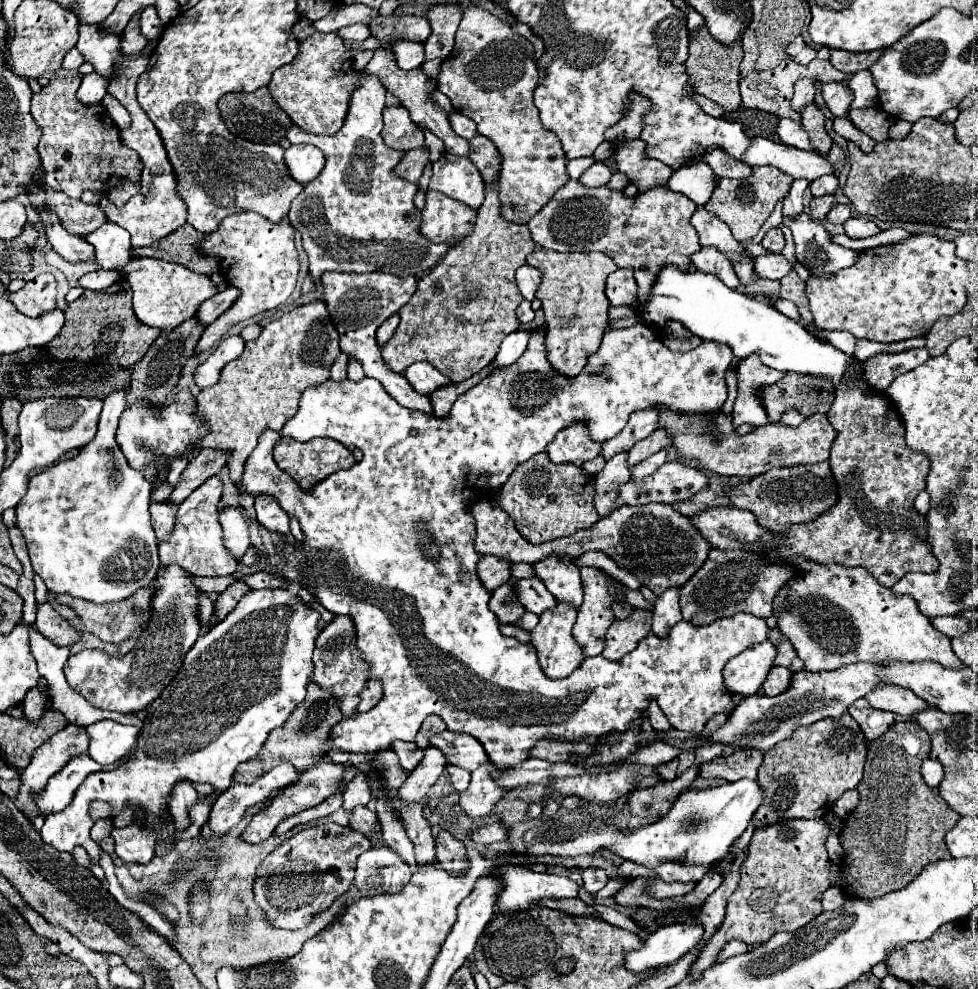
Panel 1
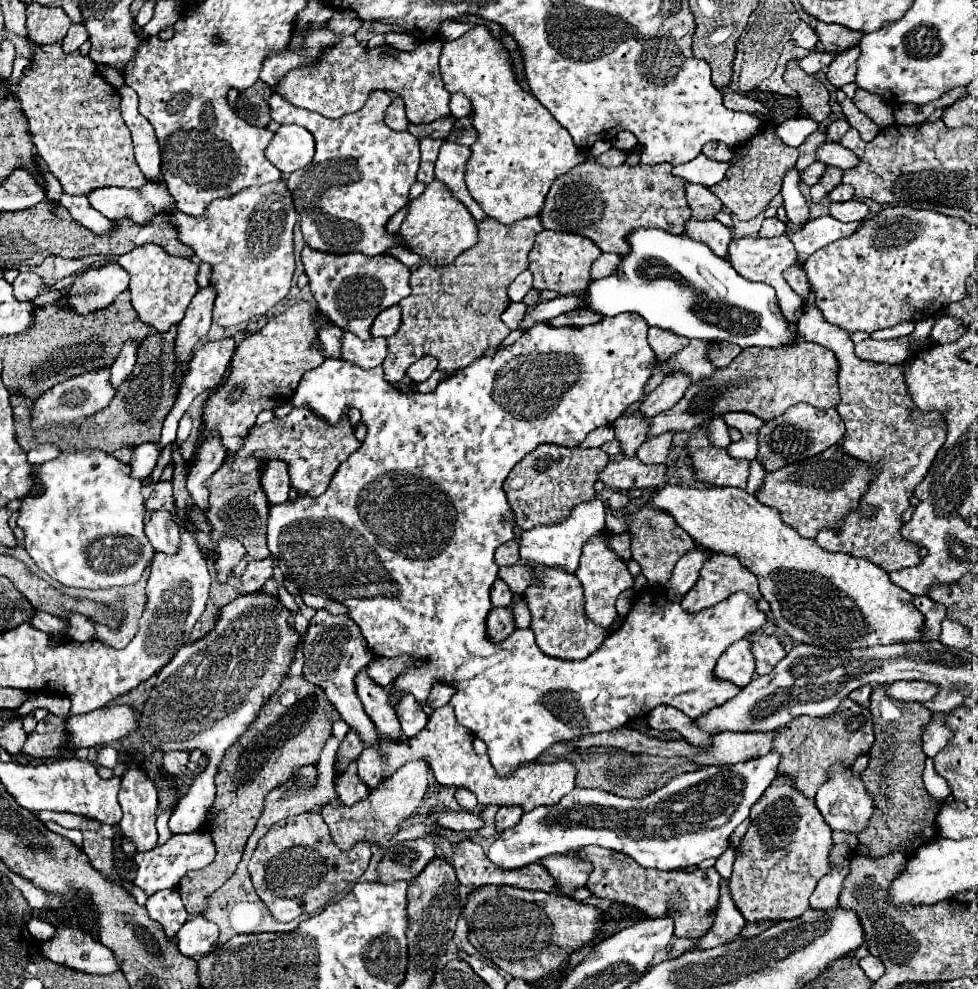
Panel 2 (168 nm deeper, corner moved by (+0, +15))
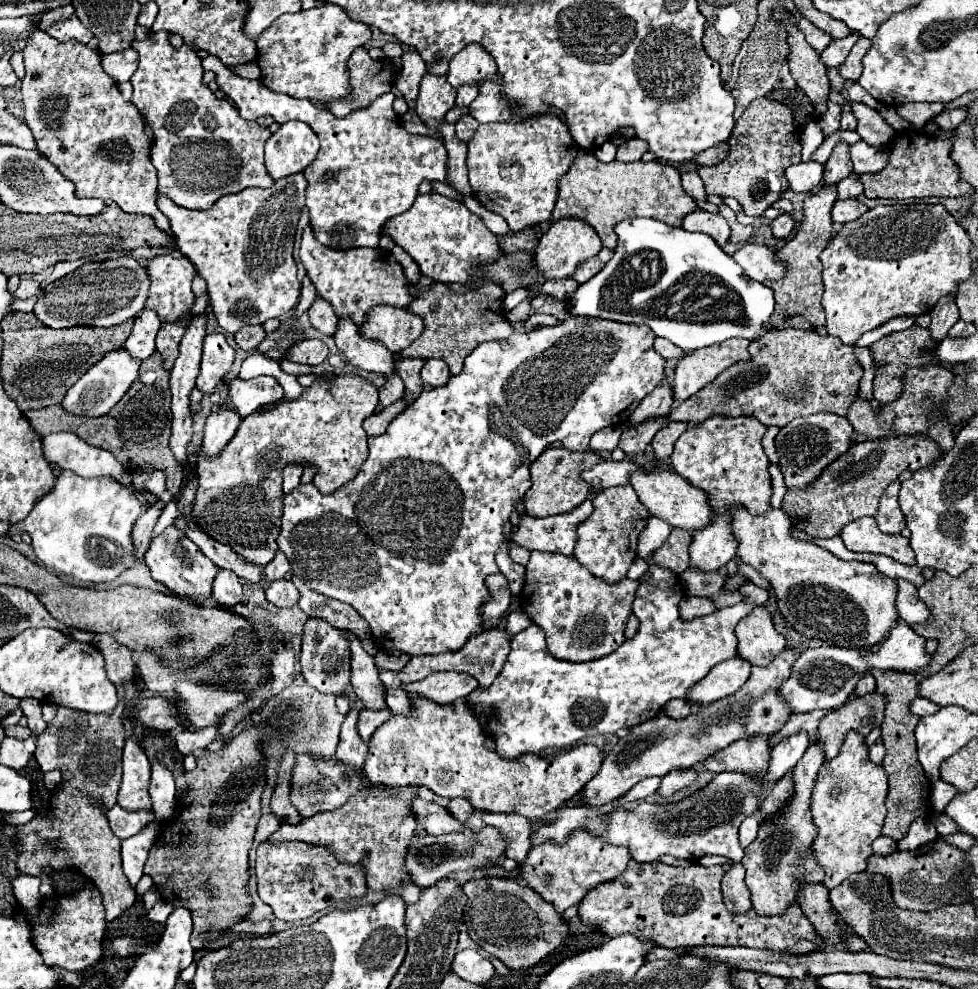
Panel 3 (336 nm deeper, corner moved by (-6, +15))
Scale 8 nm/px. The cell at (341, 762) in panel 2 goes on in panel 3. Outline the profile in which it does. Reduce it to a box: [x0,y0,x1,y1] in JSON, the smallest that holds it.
[358,708,392,740]

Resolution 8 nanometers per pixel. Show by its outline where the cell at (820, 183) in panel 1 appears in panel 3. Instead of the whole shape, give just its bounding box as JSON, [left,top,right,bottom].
[786,162,824,192]

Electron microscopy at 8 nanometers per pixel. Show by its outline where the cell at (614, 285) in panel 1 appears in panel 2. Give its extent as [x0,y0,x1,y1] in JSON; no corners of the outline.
[592,254,622,280]

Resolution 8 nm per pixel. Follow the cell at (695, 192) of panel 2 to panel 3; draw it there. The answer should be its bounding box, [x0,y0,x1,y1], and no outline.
[680,170,706,200]

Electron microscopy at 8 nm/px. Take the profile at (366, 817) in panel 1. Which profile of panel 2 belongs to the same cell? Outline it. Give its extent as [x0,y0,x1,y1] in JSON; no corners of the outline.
[336,764,370,806]

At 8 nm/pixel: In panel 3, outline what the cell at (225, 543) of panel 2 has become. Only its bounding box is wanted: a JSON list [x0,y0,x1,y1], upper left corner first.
[212,570,244,610]

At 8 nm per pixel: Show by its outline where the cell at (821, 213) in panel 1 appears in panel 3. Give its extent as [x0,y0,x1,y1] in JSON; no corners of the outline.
[824,142,852,182]

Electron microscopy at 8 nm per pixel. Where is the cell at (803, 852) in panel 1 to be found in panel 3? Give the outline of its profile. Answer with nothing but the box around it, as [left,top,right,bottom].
[744,742,824,916]

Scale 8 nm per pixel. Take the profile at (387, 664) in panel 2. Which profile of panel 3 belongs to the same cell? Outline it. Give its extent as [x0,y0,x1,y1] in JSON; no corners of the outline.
[398,628,510,688]

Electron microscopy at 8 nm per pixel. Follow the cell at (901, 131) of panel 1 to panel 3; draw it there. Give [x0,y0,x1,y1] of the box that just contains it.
[896,104,944,128]

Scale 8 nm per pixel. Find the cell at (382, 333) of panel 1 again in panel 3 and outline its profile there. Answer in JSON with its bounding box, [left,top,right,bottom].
[360,306,424,356]

